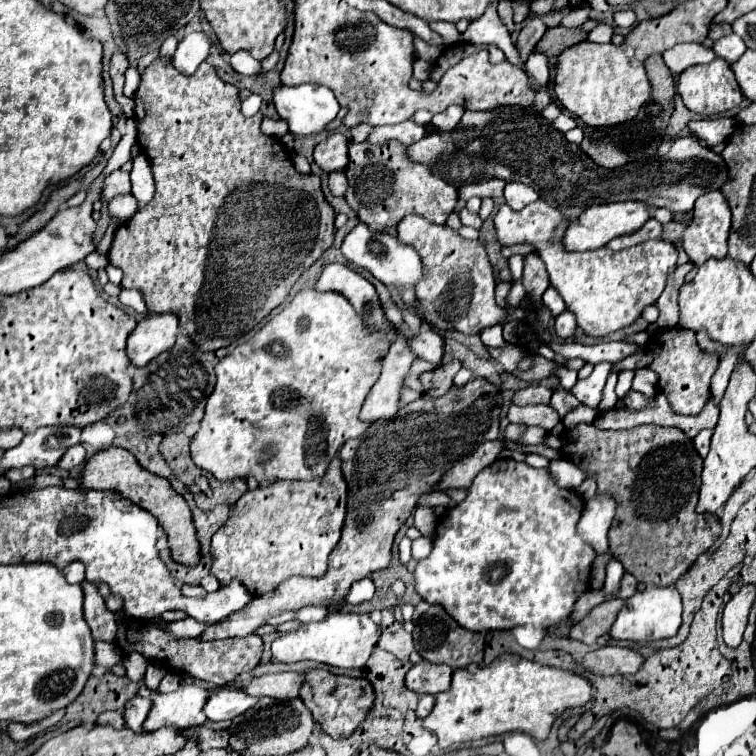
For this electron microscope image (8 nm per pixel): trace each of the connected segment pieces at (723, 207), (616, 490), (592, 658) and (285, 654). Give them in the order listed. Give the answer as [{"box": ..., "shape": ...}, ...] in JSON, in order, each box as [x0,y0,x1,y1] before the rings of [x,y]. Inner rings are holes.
[{"box":[681,191,731,267],"shape":[[[709,191],[697,199],[695,217],[681,235],[681,247],[689,255],[689,261],[695,263],[697,267],[701,263],[705,263],[709,257],[723,259],[723,257],[727,257],[729,229],[731,229],[731,209],[729,209],[725,195],[721,191]]]},{"box":[559,423,721,585],"shape":[[[579,423],[563,431],[559,439],[563,445],[561,455],[587,475],[595,475],[597,495],[609,493],[617,501],[609,545],[613,559],[637,581],[673,585],[721,535],[719,521],[695,511],[703,459],[697,455],[693,441],[679,429],[641,425],[627,431],[603,431],[595,425]]]},{"box":[583,647,643,675],"shape":[[[599,647],[585,655],[583,665],[597,675],[623,675],[641,669],[643,655],[629,647]]]},{"box":[271,611,381,669],"shape":[[[335,611],[329,613],[319,623],[307,623],[295,631],[283,633],[281,637],[275,639],[271,651],[273,651],[273,661],[281,661],[281,663],[297,663],[311,659],[333,667],[353,669],[353,667],[363,667],[367,663],[379,641],[379,635],[381,635],[381,627],[371,619],[369,613]]]}]

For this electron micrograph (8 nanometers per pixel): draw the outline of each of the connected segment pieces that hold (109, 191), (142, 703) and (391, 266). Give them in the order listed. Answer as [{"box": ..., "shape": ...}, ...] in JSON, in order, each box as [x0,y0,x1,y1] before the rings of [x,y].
[{"box":[103,169,131,201],"shape":[[[117,169],[113,171],[113,175],[109,175],[105,179],[105,187],[103,187],[103,197],[109,201],[113,199],[115,195],[123,195],[123,193],[129,193],[131,191],[131,181],[129,181],[129,173]]]},{"box":[123,695,151,731],"shape":[[[135,695],[133,699],[129,699],[125,703],[125,711],[123,711],[123,719],[125,719],[125,725],[131,729],[131,731],[143,731],[143,721],[151,709],[151,699],[149,697],[139,697]]]},{"box":[341,221,423,289],"shape":[[[361,221],[345,237],[341,251],[351,263],[371,271],[373,277],[377,277],[387,287],[393,287],[393,289],[401,289],[407,285],[415,287],[423,279],[423,263],[421,263],[421,259],[413,247],[403,245],[401,241],[397,241],[397,237],[393,237],[389,233],[369,231],[369,227],[365,227],[365,223],[361,223]]]}]

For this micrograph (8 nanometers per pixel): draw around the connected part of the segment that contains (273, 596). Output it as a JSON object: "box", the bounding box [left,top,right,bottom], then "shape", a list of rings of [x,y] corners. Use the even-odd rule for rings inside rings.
{"box":[201,377,499,639],"shape":[[[473,377],[465,387],[451,389],[447,395],[439,399],[421,397],[397,411],[393,419],[381,419],[373,423],[361,437],[347,441],[341,451],[341,471],[343,479],[347,483],[347,515],[341,531],[341,539],[337,547],[329,555],[329,571],[323,577],[289,577],[279,587],[275,587],[271,593],[255,597],[249,607],[229,615],[217,625],[209,625],[201,639],[229,639],[229,637],[247,637],[257,631],[257,627],[265,625],[265,621],[273,615],[281,615],[285,611],[297,611],[307,605],[321,605],[329,607],[331,603],[337,605],[343,601],[343,597],[349,593],[349,587],[353,581],[359,581],[363,577],[369,577],[373,571],[385,569],[391,559],[391,545],[395,539],[395,533],[401,529],[401,525],[407,521],[407,517],[413,513],[417,499],[427,493],[445,473],[445,465],[453,465],[465,455],[469,455],[473,449],[477,449],[481,443],[489,441],[489,435],[499,435],[499,393],[493,383],[489,383],[483,377]],[[459,431],[469,431],[469,435],[459,435]]]}

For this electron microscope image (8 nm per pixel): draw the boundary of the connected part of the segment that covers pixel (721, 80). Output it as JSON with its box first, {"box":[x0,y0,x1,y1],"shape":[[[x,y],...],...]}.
{"box":[677,59,743,115],"shape":[[[715,59],[709,65],[691,65],[679,75],[677,83],[677,93],[681,95],[685,107],[693,113],[701,115],[713,115],[713,113],[723,113],[733,107],[737,107],[743,101],[743,93],[735,81],[735,75],[729,67],[727,61]]]}

